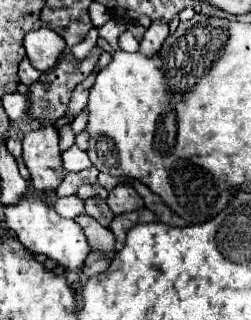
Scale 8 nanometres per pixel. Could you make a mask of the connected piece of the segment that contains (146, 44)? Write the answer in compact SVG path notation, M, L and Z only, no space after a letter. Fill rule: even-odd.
M152 21L152 25L146 29L146 33L140 41L140 51L144 55L154 55L162 47L166 37L168 37L168 23Z

